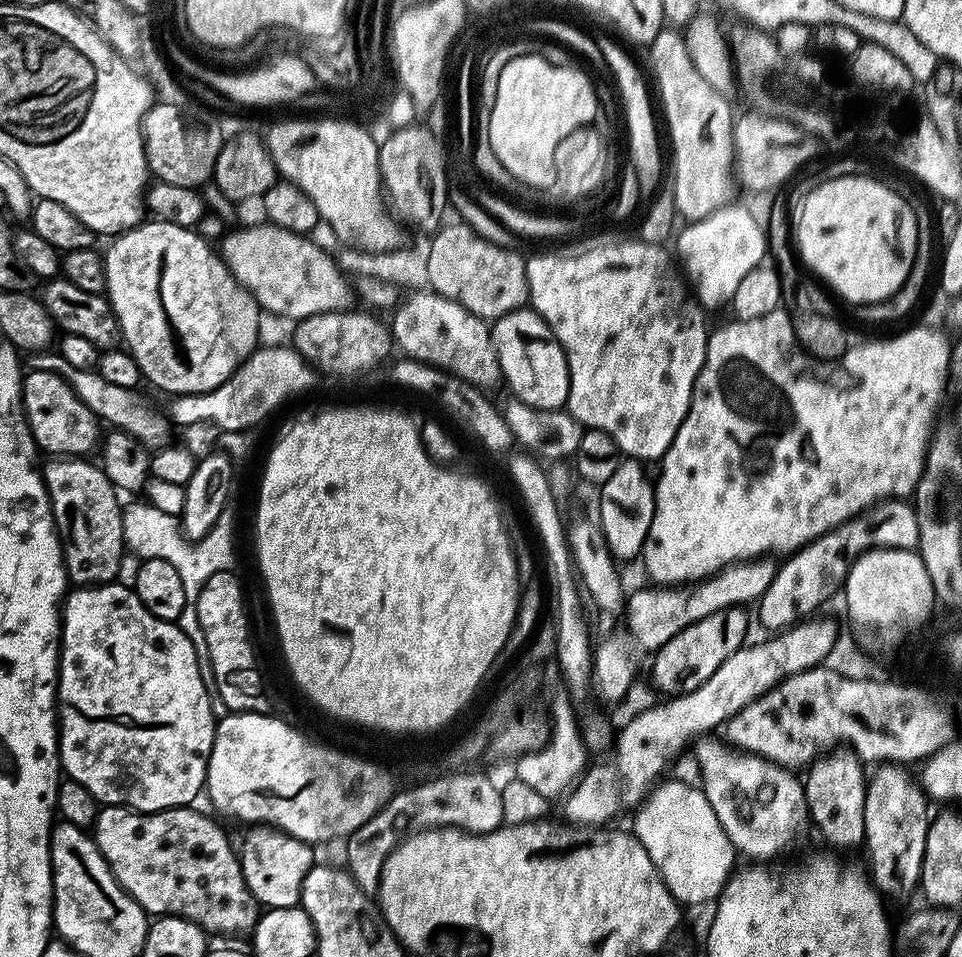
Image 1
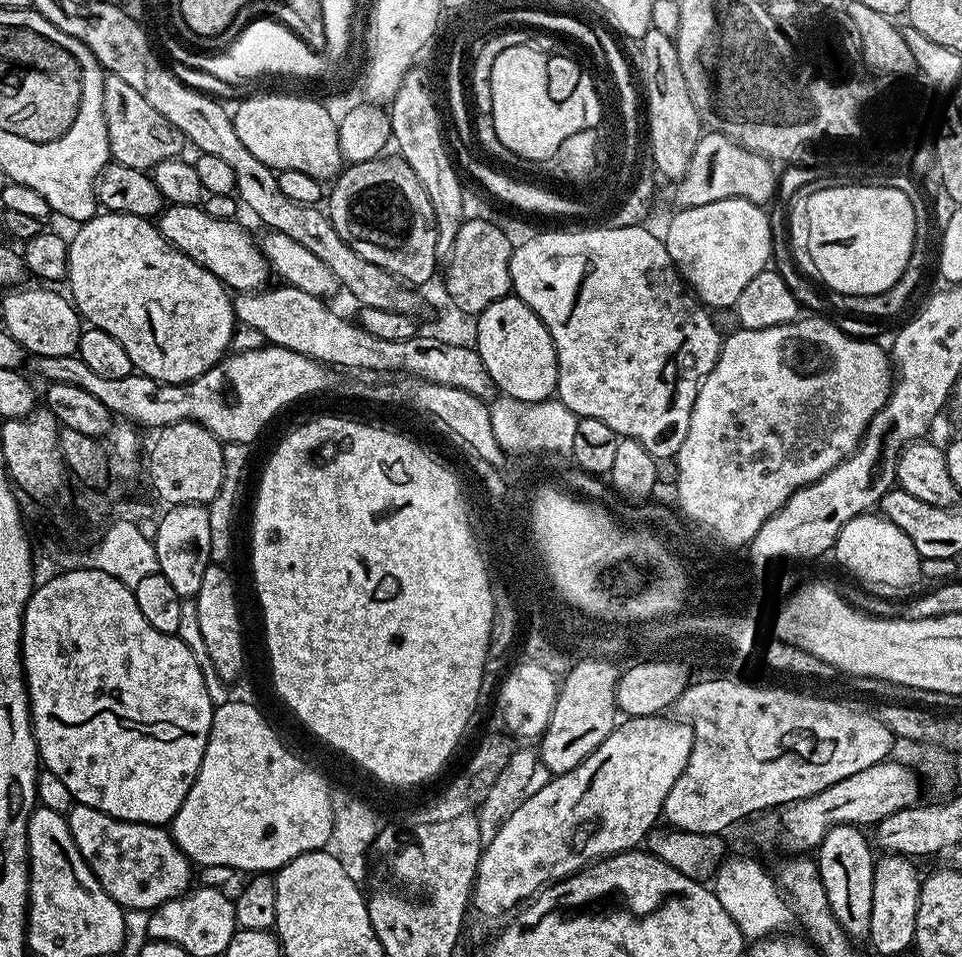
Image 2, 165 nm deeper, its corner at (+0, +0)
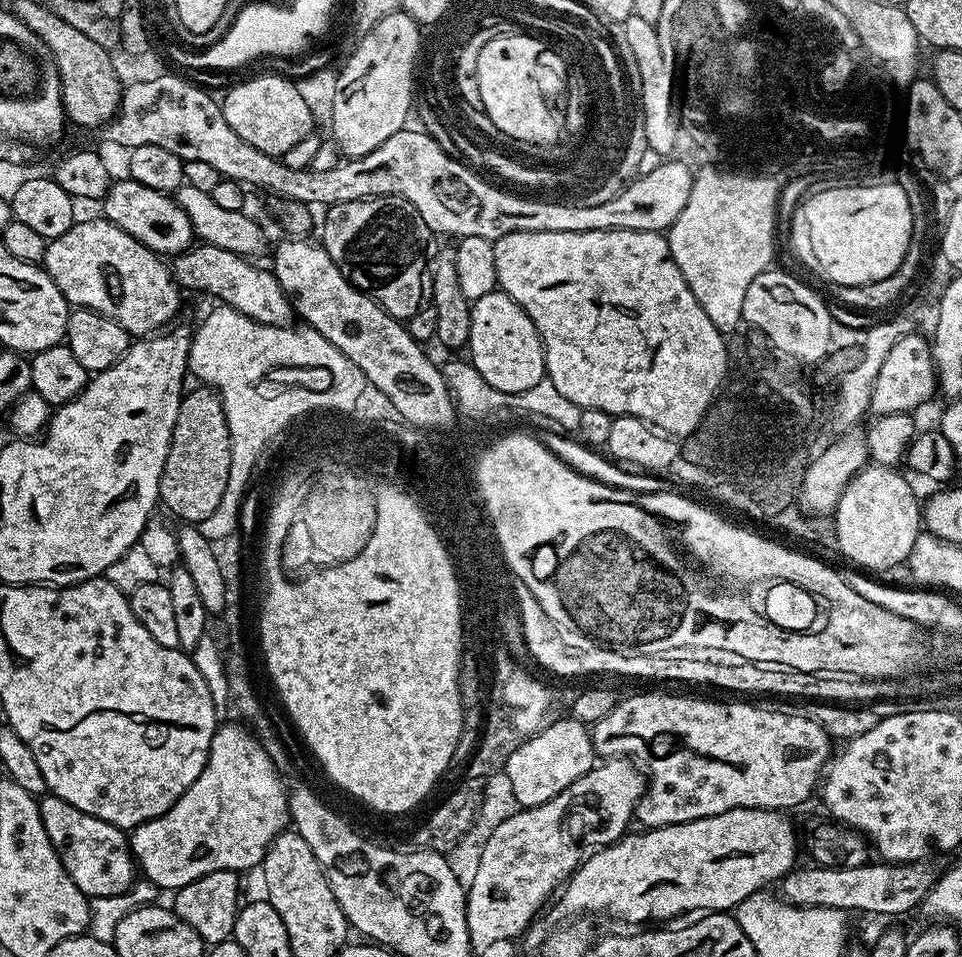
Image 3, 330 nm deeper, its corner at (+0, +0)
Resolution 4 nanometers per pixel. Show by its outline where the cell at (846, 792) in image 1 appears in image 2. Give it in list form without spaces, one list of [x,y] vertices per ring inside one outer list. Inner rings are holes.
[[[855,824],[834,826],[815,849],[814,861],[820,871],[820,880],[829,898],[830,910],[838,925],[852,940],[863,941],[870,930],[870,910],[874,910],[874,870],[876,860],[873,847]],[[869,844],[869,846],[868,846]]]

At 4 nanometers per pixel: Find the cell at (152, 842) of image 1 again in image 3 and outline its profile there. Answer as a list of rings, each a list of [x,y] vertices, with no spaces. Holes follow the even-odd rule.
[[[51,794],[39,797],[39,802],[42,826],[46,826],[46,838],[50,838],[54,850],[60,855],[62,866],[66,874],[70,874],[74,886],[78,886],[78,890],[82,890],[82,894],[89,898],[122,895],[132,884],[132,868],[134,872],[134,857],[125,829],[114,826],[110,822],[102,822],[102,818],[94,818],[78,810],[78,806],[70,806],[70,802]]]

